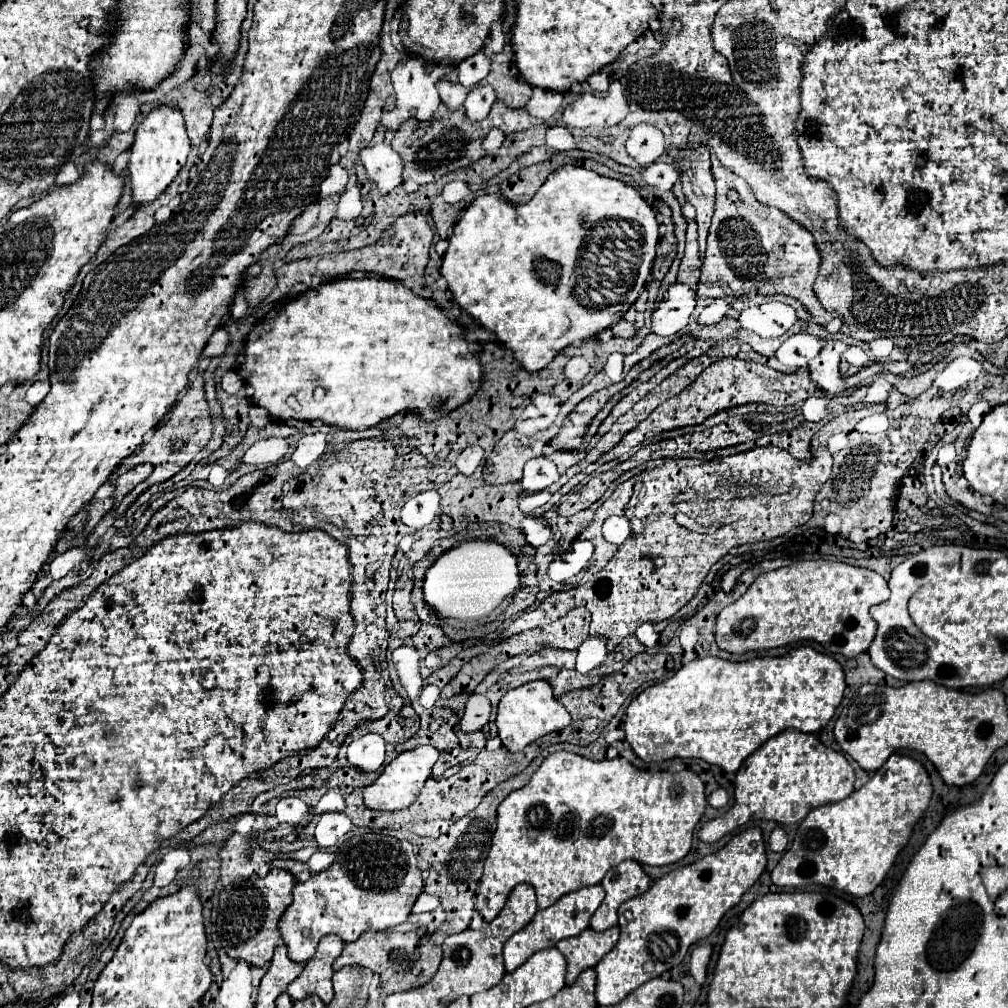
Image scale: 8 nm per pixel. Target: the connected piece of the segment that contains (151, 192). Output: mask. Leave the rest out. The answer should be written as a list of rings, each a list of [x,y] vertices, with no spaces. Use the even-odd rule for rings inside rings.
[[[156,105],[152,113],[140,123],[136,131],[136,139],[132,143],[128,175],[132,181],[134,205],[142,207],[154,201],[184,167],[188,153],[190,153],[190,139],[186,135],[182,111],[176,105]]]

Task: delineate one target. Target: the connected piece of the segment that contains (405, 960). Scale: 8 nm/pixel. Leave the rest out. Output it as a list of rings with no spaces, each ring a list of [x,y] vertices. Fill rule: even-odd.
[[[418,929],[418,931],[410,931],[410,933],[380,933],[380,931],[370,931],[364,933],[358,941],[354,943],[346,943],[342,955],[334,961],[334,971],[346,967],[346,965],[360,965],[360,967],[368,967],[372,973],[384,973],[388,969],[392,971],[410,971],[412,965],[416,963],[416,947],[418,941],[424,937],[426,929]]]

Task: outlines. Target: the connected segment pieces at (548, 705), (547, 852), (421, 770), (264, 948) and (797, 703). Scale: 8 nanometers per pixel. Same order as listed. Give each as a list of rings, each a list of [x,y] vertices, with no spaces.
[[[532,681],[532,683],[520,685],[520,687],[508,691],[500,699],[496,727],[498,727],[498,735],[502,739],[502,745],[512,753],[522,751],[532,741],[536,741],[552,731],[560,731],[568,725],[570,725],[570,713],[564,709],[562,703],[558,703],[554,699],[552,689],[550,689],[550,685],[546,685],[546,681]]]
[[[558,751],[558,753],[552,753],[544,759],[544,763],[540,765],[540,769],[536,771],[536,775],[530,779],[528,785],[524,785],[522,789],[518,791],[512,791],[498,807],[498,815],[496,815],[496,833],[492,837],[492,847],[488,851],[488,857],[484,861],[484,875],[478,883],[478,891],[476,891],[476,909],[478,913],[482,915],[484,921],[492,921],[500,911],[502,911],[502,905],[506,903],[510,891],[518,885],[518,883],[528,883],[536,889],[536,897],[538,897],[538,909],[546,909],[550,907],[552,903],[556,903],[562,895],[570,893],[570,891],[578,891],[582,887],[588,887],[588,885],[594,885],[594,883],[600,883],[602,877],[608,873],[610,867],[614,865],[620,865],[622,861],[626,859],[634,859],[638,863],[646,863],[646,865],[670,865],[670,863],[676,863],[680,861],[692,847],[692,837],[694,837],[694,829],[698,825],[698,821],[702,819],[704,815],[704,809],[706,809],[706,793],[704,793],[704,783],[700,781],[700,777],[690,771],[690,769],[684,769],[684,771],[678,771],[678,773],[668,773],[668,771],[658,771],[658,773],[650,773],[650,771],[640,771],[636,769],[634,765],[630,763],[622,763],[620,759],[604,759],[604,761],[590,761],[586,757],[580,757],[580,755],[574,755],[574,753],[568,753],[568,751]]]
[[[420,745],[412,751],[400,753],[390,765],[384,767],[382,775],[368,787],[364,787],[364,803],[368,809],[380,809],[380,811],[400,811],[414,803],[420,789],[424,787],[426,779],[430,777],[430,771],[434,763],[438,761],[438,751],[432,745]]]
[[[272,869],[264,879],[258,877],[250,887],[244,887],[244,881],[234,881],[220,891],[218,903],[218,921],[216,933],[220,939],[222,949],[228,957],[246,961],[254,967],[262,967],[272,959],[276,945],[280,943],[278,933],[278,919],[292,903],[292,887],[294,887],[292,873],[284,869]]]
[[[796,647],[792,649],[790,653],[782,655],[782,657],[754,657],[754,659],[748,659],[748,661],[742,661],[742,663],[730,663],[730,661],[724,661],[724,659],[718,659],[718,657],[702,657],[702,659],[696,659],[692,663],[686,663],[680,667],[680,671],[674,673],[674,677],[662,681],[662,683],[656,683],[648,689],[644,689],[638,697],[632,699],[632,703],[628,705],[626,709],[626,721],[624,721],[624,731],[628,735],[628,743],[632,747],[632,751],[642,759],[642,761],[668,761],[668,759],[674,759],[674,757],[698,757],[706,763],[712,763],[712,765],[718,765],[722,767],[724,771],[738,771],[738,767],[742,765],[742,761],[754,753],[764,741],[768,741],[770,737],[778,735],[780,731],[784,729],[798,729],[798,731],[804,731],[804,733],[818,733],[836,713],[836,707],[840,705],[842,697],[844,697],[844,689],[846,689],[846,683],[844,683],[844,673],[842,673],[842,667],[838,661],[834,661],[832,657],[828,655],[822,655],[818,651],[814,651],[812,647]]]

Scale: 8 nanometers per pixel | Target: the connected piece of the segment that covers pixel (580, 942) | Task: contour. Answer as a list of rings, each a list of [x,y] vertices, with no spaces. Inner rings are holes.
[[[610,927],[602,933],[594,933],[592,929],[584,929],[580,935],[562,939],[556,947],[568,961],[568,973],[566,973],[566,983],[574,983],[576,977],[588,969],[596,967],[596,963],[616,945],[620,935],[618,927]]]

